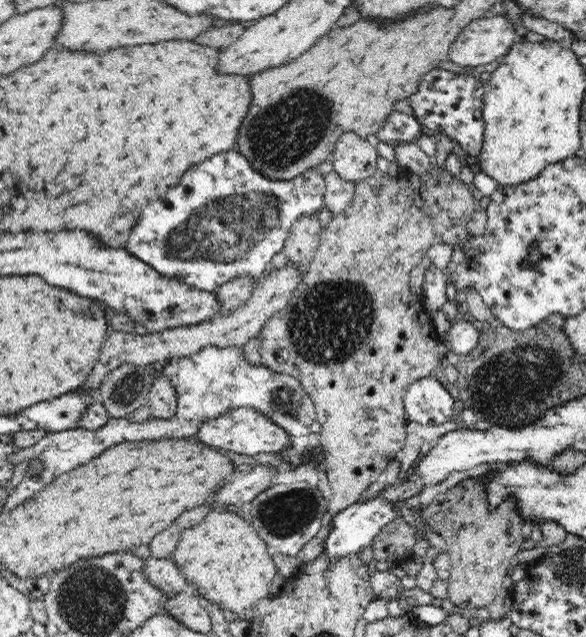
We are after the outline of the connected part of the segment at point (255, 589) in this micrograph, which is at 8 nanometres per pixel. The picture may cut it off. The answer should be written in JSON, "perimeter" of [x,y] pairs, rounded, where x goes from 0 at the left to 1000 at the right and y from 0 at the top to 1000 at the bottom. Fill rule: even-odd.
{"perimeter":[[[358,804],[341,823],[311,832],[292,876],[316,906],[321,922],[338,926],[338,937],[352,939],[382,961],[392,958],[401,967],[425,975],[433,967],[437,951],[451,939],[461,937],[461,920],[473,901],[457,856],[444,845],[440,834],[420,815],[410,816],[410,810],[392,804]]]}

